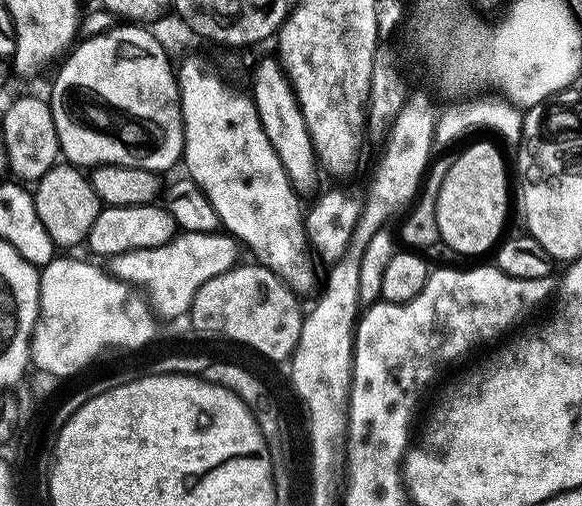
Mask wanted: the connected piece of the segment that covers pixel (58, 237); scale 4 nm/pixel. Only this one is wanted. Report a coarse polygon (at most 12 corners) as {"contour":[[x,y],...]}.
{"contour":[[52,166],[35,212],[57,248],[82,245],[103,208],[86,171]]}

